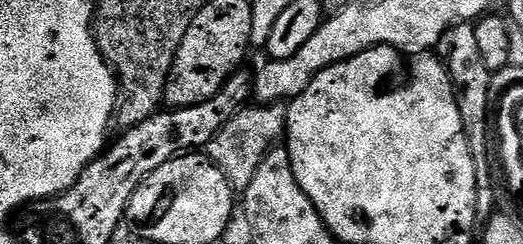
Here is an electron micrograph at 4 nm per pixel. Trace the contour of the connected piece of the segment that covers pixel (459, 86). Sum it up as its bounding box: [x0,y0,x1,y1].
[436,22,495,222]

